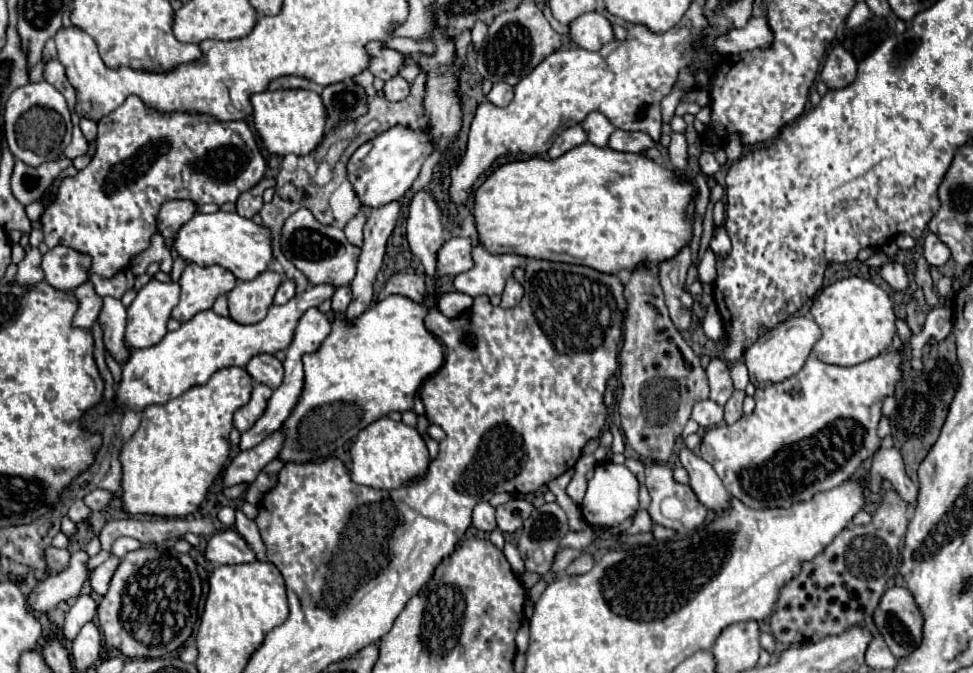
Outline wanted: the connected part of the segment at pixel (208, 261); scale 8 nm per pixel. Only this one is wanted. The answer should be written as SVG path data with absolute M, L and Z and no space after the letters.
M217 211L213 215L197 213L191 221L187 221L175 235L173 247L181 255L181 259L189 263L197 263L201 267L205 265L221 265L229 269L237 279L251 281L259 273L267 269L271 255L271 233L267 227L257 225L251 219L245 219L237 213L223 213Z

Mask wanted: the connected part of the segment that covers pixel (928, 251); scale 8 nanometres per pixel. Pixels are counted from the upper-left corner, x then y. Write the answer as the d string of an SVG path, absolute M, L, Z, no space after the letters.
M927 233L927 237L925 237L925 245L923 245L923 253L925 253L925 259L927 259L927 263L929 265L935 265L935 267L939 267L939 265L945 265L947 263L947 259L951 257L951 253L949 253L949 247L935 235L935 233Z

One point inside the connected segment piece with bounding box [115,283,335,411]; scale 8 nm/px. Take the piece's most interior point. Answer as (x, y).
(189, 356)

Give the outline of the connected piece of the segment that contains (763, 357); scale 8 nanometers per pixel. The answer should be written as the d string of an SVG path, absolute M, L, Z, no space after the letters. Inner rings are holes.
M795 315L795 317L779 323L779 327L763 333L759 337L759 341L753 343L745 351L745 357L743 357L745 365L749 369L751 381L753 383L779 383L779 381L785 381L787 377L795 375L805 365L819 335L821 335L821 329L817 327L817 323L803 315Z

